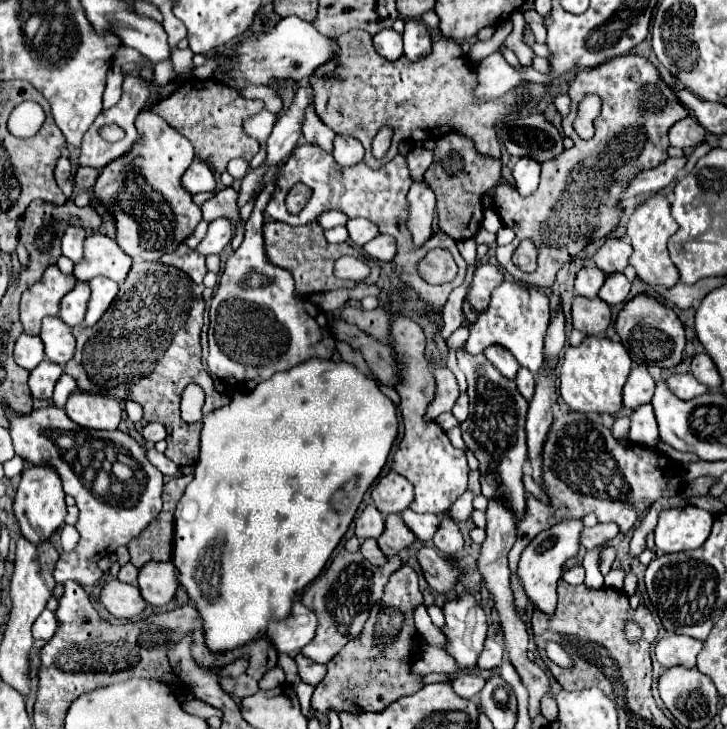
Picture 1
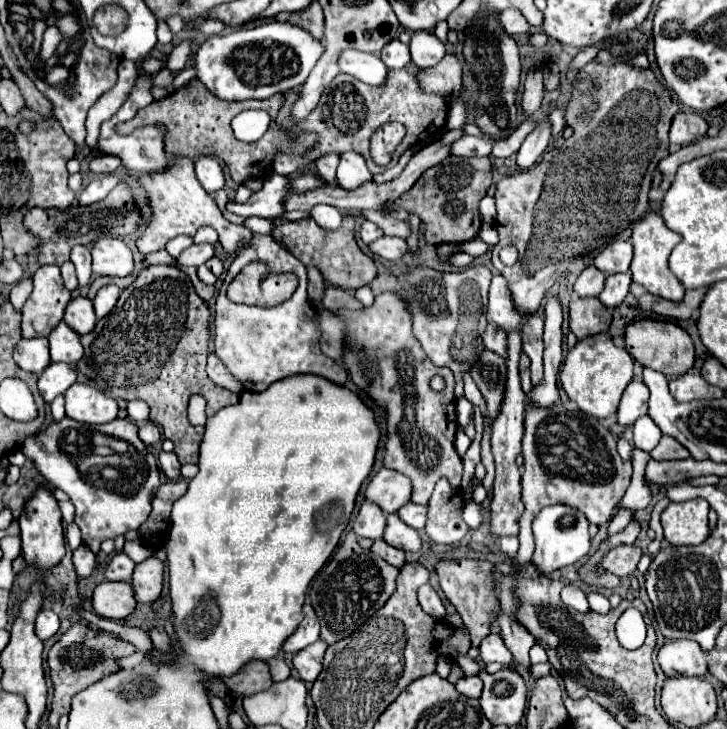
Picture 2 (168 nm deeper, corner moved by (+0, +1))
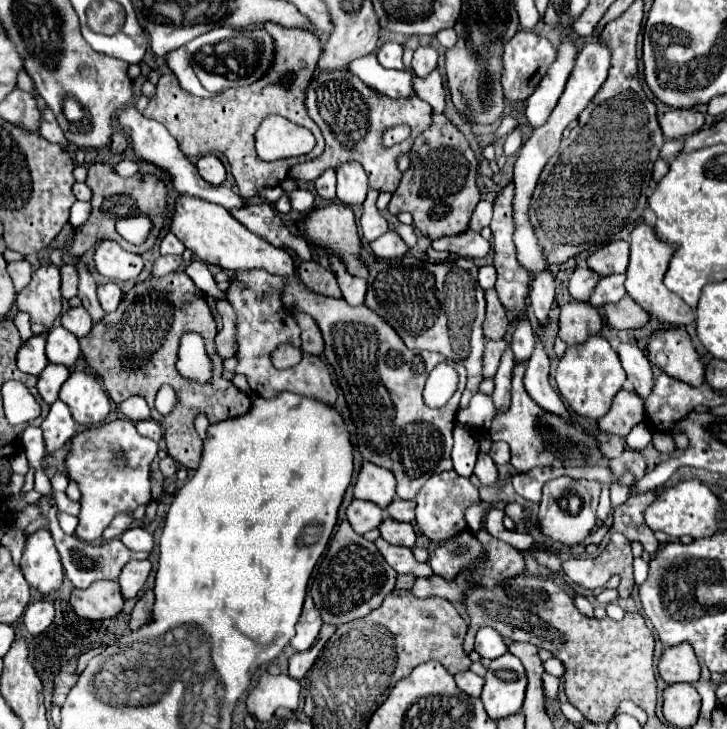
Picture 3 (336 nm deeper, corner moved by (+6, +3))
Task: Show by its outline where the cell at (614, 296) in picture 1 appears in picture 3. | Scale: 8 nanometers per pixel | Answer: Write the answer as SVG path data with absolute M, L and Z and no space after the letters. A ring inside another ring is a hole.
M612 274L612 276L604 276L600 278L600 282L596 284L596 290L590 296L590 304L592 306L606 306L610 302L618 302L626 290L624 290L624 274Z

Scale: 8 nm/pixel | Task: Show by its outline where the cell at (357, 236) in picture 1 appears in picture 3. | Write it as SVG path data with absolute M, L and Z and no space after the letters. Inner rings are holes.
M370 188L367 193L366 202L364 202L364 214L360 218L360 226L362 226L362 234L368 242L376 240L378 236L382 236L384 232L388 232L388 224L382 218L382 214L378 212L376 206L377 198L380 192Z

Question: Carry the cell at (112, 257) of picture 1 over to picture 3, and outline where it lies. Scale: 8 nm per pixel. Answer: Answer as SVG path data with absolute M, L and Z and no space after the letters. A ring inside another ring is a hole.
M104 240L94 252L96 270L110 280L134 280L142 270L142 258L126 252L118 242Z

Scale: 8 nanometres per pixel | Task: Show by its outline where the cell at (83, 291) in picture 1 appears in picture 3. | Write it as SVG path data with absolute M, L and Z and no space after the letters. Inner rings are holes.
M82 306L66 310L66 312L60 316L60 322L62 322L62 326L64 326L66 330L70 330L76 338L86 336L86 334L90 332L92 324L94 324L94 320L90 318L90 314L88 314Z

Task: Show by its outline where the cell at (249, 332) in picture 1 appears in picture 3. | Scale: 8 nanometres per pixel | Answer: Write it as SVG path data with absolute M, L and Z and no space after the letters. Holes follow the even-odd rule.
M240 270L236 272L234 280L230 282L226 290L226 300L232 304L236 312L236 374L242 374L248 378L248 386L254 394L268 398L276 396L282 390L290 390L296 394L308 394L314 398L320 398L322 402L328 402L330 406L336 402L336 386L332 382L332 376L328 372L328 366L312 354L302 354L302 362L288 370L278 370L270 362L270 352L278 344L292 344L300 348L300 328L296 318L290 310L286 310L282 302L286 280L282 276L274 276L266 270Z

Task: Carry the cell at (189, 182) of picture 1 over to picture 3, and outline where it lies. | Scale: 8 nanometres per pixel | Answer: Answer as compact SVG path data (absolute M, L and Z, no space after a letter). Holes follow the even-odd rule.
M208 154L208 156L198 158L196 168L200 170L200 176L202 176L206 182L212 182L212 184L222 184L222 182L226 180L226 170L224 170L224 164L222 164L222 162L220 162L214 154Z

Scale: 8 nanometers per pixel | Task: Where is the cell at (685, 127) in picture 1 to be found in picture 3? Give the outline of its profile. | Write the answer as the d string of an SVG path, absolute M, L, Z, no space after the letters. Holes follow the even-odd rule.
M670 110L660 118L662 132L668 140L672 138L686 138L698 132L704 124L704 116L694 110Z

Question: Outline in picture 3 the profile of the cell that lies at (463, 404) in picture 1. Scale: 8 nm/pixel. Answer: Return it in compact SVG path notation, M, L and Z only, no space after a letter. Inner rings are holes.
M494 442L492 448L490 448L490 458L498 464L498 466L504 466L510 462L512 454L510 454L510 448L504 444L504 442Z

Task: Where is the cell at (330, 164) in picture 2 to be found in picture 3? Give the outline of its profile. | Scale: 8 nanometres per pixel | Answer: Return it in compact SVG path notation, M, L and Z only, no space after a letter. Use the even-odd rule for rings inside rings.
M324 170L320 174L320 178L314 180L314 186L316 186L316 192L322 198L332 200L336 196L336 172L334 170Z

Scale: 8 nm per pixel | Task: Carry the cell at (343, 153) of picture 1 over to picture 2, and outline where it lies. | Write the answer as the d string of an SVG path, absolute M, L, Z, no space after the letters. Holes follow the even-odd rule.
M346 152L344 156L340 156L340 166L338 166L338 186L340 188L354 190L370 180L372 180L372 174L360 154Z

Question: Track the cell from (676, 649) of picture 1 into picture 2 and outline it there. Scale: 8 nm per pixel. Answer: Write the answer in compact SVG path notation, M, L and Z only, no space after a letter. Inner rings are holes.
M668 640L658 652L658 664L666 676L704 676L706 654L694 640Z

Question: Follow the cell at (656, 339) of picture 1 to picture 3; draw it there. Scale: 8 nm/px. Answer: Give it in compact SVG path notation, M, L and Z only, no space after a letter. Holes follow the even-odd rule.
M684 328L656 330L646 338L646 352L652 364L656 364L668 376L682 382L704 382L704 364L696 354L690 336Z

